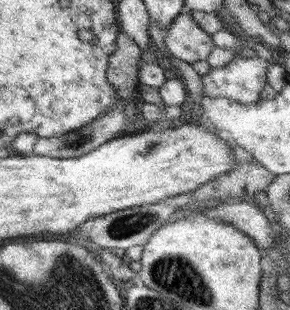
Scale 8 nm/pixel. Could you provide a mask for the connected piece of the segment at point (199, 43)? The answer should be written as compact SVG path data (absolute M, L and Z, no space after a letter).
M191 16L175 17L164 33L168 52L185 62L207 60L207 56L215 47L212 35L199 28Z

